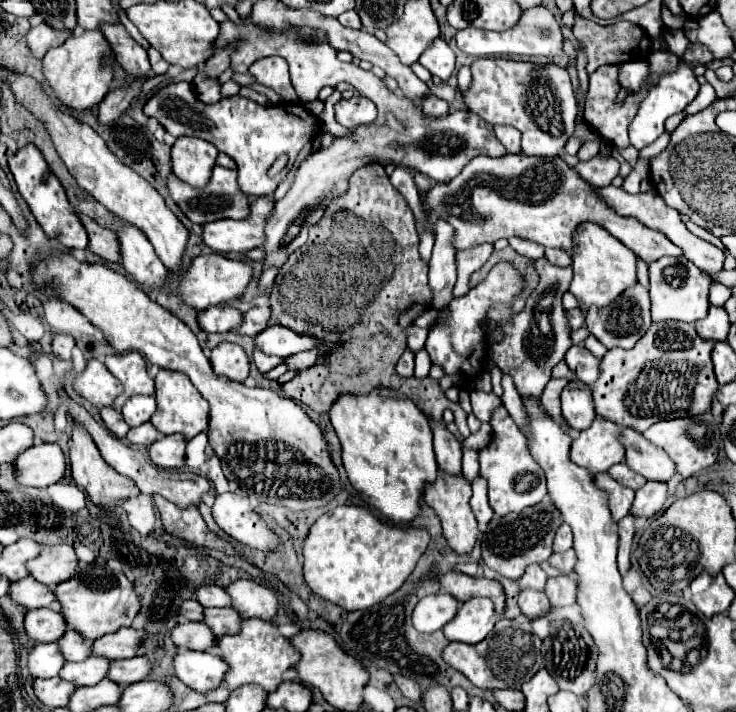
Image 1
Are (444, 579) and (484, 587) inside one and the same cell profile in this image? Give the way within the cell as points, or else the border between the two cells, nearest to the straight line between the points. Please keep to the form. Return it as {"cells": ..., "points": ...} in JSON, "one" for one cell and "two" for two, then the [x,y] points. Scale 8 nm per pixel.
{"cells":"one","points":[[464,587]]}

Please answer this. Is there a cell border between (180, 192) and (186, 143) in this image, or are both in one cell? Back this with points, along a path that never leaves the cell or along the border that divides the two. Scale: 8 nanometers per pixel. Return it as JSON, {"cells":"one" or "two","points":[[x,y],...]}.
{"cells":"two","points":[[172,171],[177,178],[184,180],[187,184],[202,188],[207,185],[212,169],[216,165]]}

